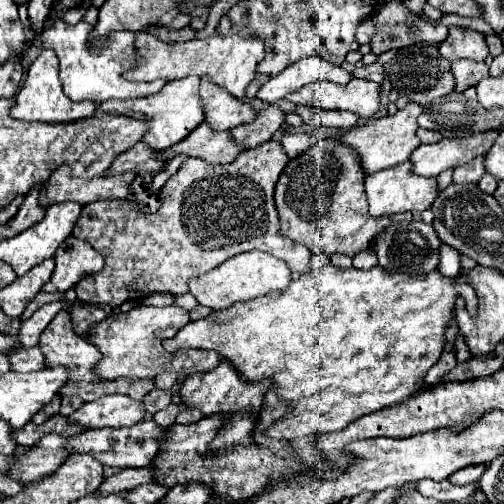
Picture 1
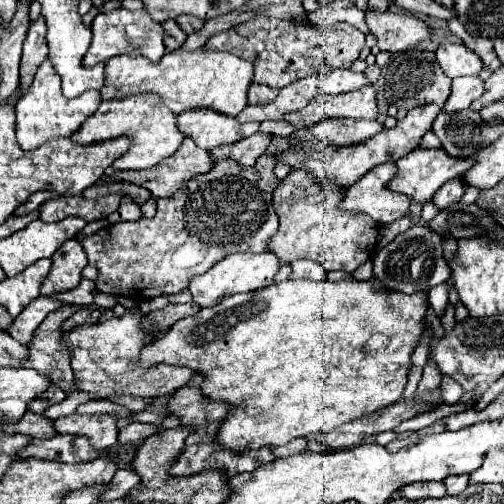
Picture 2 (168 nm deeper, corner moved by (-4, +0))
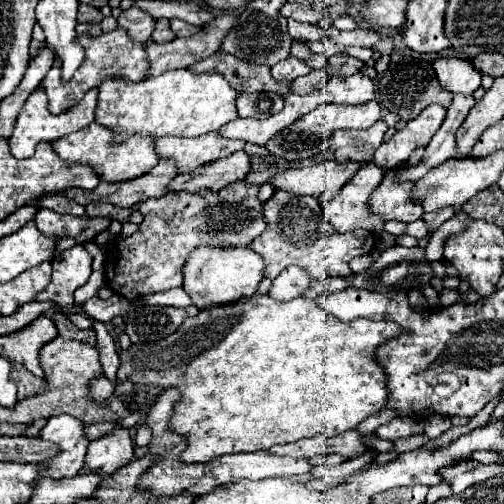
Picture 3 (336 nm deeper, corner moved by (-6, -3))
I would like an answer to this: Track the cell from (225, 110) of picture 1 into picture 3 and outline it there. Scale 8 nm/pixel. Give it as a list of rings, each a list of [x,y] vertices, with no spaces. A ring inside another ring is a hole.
[[[208,132],[198,138],[178,138],[178,136],[162,136],[156,140],[156,152],[160,158],[178,160],[178,172],[190,172],[196,166],[208,164],[210,160],[218,160],[232,152],[244,148],[244,140],[230,140],[218,136],[218,132]]]

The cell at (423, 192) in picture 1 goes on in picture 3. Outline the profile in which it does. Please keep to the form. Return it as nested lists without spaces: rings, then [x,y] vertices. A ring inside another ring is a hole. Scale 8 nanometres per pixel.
[[[376,164],[362,166],[356,176],[342,188],[342,192],[334,200],[324,200],[324,212],[336,232],[350,232],[354,228],[364,228],[380,234],[384,228],[384,220],[374,216],[368,208],[370,194],[382,182],[384,168]]]

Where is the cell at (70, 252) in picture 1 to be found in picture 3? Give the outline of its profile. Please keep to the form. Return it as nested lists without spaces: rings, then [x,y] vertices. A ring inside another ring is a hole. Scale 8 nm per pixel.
[[[82,244],[56,254],[52,260],[52,280],[36,300],[58,302],[62,310],[70,310],[74,306],[74,290],[88,282],[90,272],[92,258]]]

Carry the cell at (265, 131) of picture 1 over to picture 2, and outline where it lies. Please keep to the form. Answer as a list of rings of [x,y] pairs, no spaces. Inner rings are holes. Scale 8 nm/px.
[[[254,133],[254,135],[250,135],[250,137],[242,139],[242,141],[232,143],[232,145],[224,145],[224,147],[212,149],[210,157],[212,157],[214,163],[226,157],[226,159],[234,159],[242,167],[250,167],[266,151],[270,141],[272,141],[270,135],[266,135],[266,133]]]

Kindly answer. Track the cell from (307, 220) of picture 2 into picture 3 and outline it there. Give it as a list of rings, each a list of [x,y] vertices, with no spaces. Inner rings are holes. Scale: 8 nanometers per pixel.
[[[276,190],[264,204],[264,216],[268,222],[266,232],[256,238],[250,248],[266,260],[266,278],[276,278],[284,268],[296,264],[310,272],[312,280],[324,280],[328,276],[352,276],[350,260],[376,250],[376,240],[366,230],[354,230],[340,234],[322,216],[322,204],[316,196],[296,196],[292,192]]]

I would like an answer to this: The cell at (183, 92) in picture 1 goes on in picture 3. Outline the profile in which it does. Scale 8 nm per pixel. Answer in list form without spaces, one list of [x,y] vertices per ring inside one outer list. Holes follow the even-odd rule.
[[[92,122],[90,126],[78,130],[74,134],[66,134],[66,136],[58,138],[56,144],[52,144],[52,146],[58,152],[58,156],[62,156],[62,160],[66,160],[66,162],[94,166],[104,182],[122,182],[122,180],[138,178],[138,176],[150,172],[154,168],[154,164],[158,164],[158,160],[160,160],[154,150],[152,134],[130,134],[124,140],[114,140],[114,132],[96,122]]]

